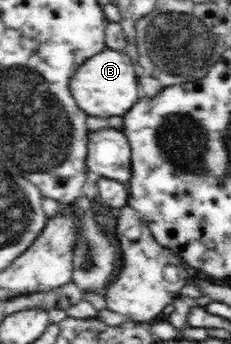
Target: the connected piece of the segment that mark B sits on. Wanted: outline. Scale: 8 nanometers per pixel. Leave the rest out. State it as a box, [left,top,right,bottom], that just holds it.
[70,46,142,118]

